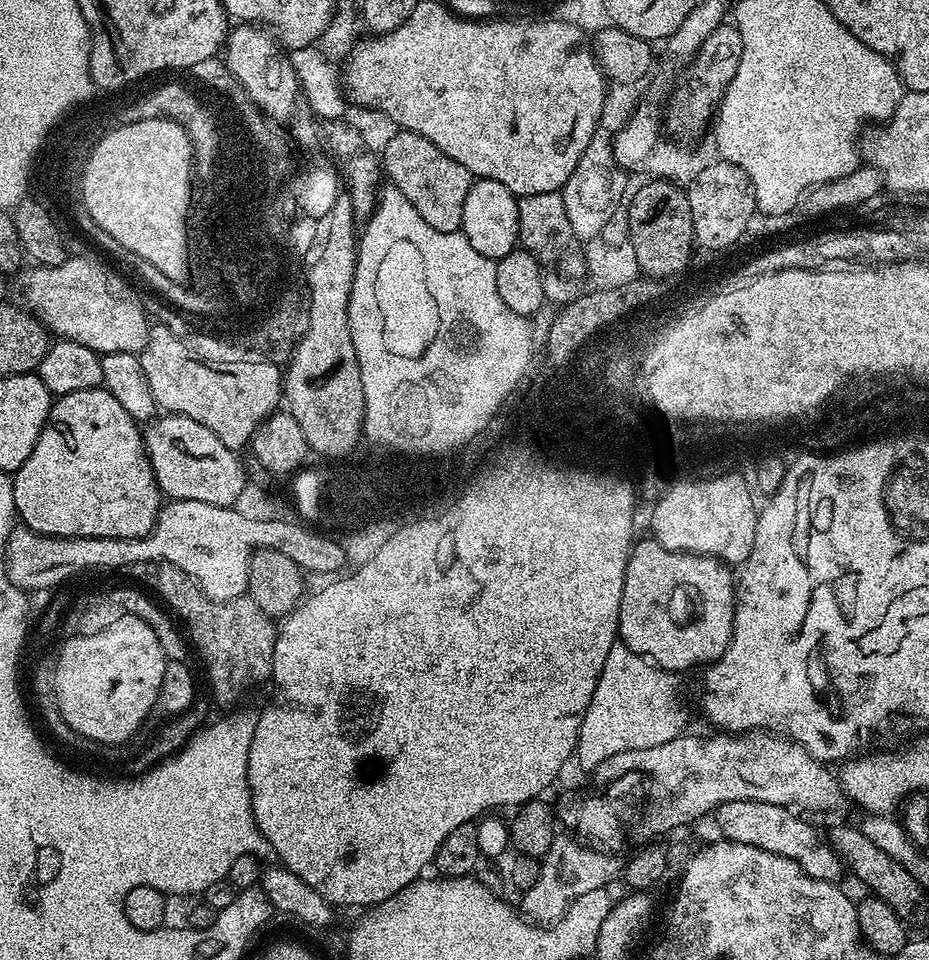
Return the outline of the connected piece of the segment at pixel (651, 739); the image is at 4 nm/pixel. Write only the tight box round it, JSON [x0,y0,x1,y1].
[574,642,688,770]

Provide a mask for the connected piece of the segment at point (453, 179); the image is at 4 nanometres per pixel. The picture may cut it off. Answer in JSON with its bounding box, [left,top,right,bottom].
[382,130,473,232]

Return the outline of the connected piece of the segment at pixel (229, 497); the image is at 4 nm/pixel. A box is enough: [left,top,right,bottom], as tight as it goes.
[142,414,246,508]

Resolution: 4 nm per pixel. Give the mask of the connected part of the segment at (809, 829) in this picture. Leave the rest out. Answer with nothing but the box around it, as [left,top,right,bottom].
[714,800,846,882]

